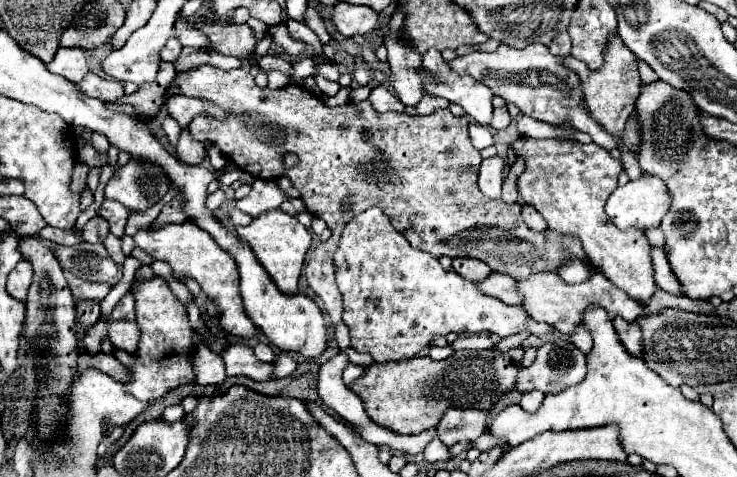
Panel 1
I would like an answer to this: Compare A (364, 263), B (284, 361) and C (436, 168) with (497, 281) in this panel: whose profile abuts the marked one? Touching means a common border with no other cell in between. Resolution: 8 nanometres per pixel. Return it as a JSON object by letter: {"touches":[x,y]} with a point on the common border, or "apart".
{"A":{"touches":[495,297]},"B":"apart","C":{"touches":[505,273]}}

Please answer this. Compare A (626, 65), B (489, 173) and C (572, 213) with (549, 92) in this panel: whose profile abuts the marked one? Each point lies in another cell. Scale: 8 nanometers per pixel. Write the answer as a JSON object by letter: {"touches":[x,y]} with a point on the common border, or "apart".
{"A":{"touches":[583,105]},"B":"apart","C":{"touches":[600,146]}}

